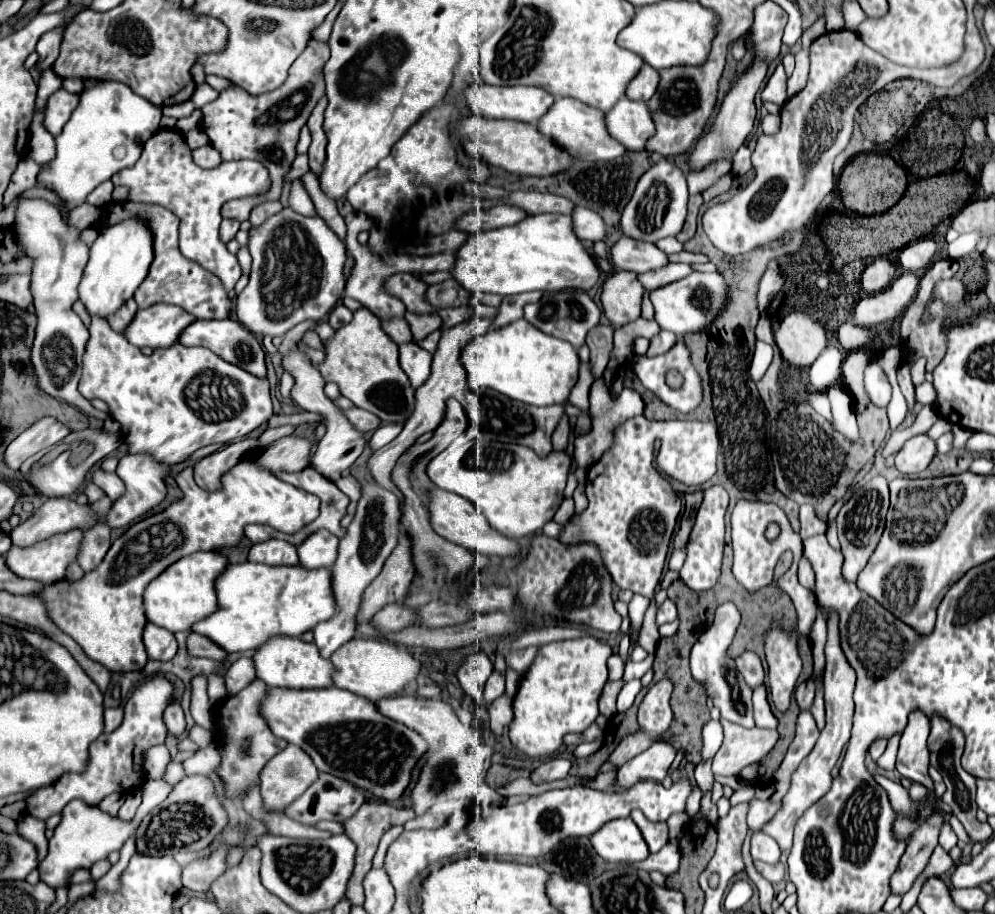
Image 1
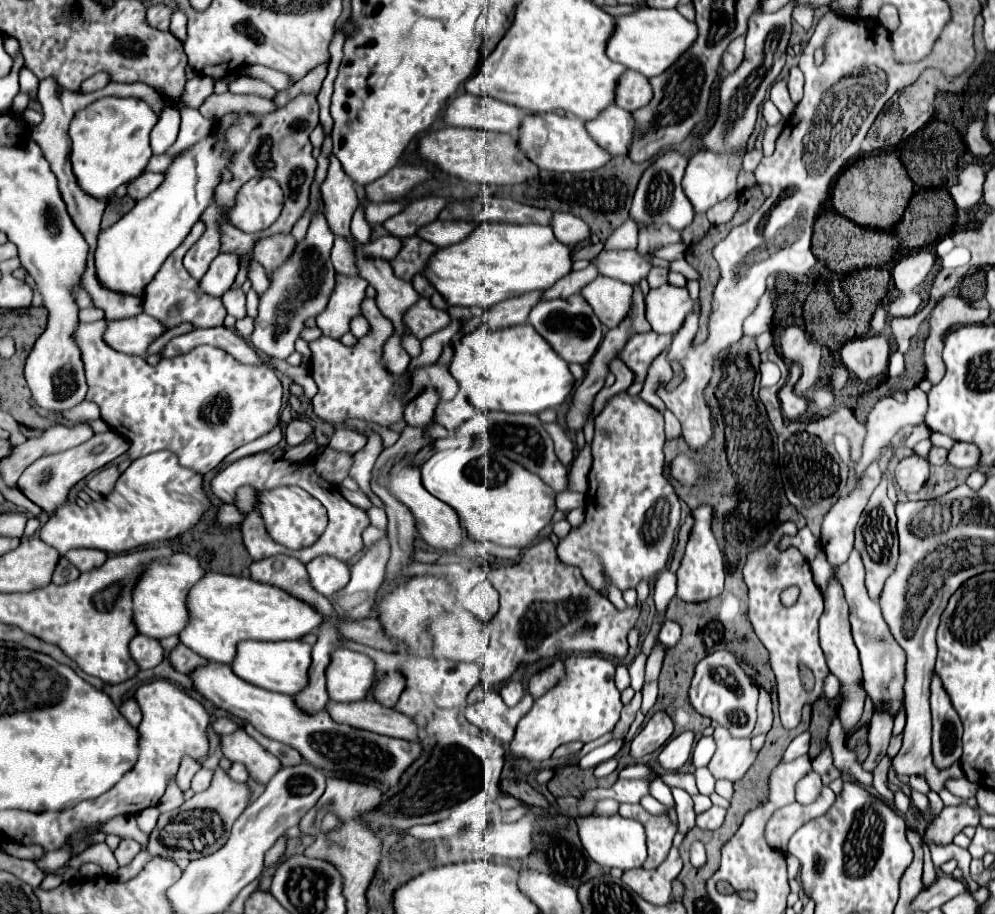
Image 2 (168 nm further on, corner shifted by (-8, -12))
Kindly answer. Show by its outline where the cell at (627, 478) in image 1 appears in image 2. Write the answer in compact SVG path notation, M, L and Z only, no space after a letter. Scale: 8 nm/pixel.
M621 392L617 396L613 396L603 412L597 416L595 420L595 438L593 438L593 468L589 472L589 486L593 486L587 494L587 508L585 508L585 522L579 528L573 528L569 532L567 538L563 538L557 546L557 554L561 558L561 562L565 564L575 564L581 570L581 576L585 578L585 582L593 588L603 592L605 590L605 578L603 578L603 570L607 572L611 584L615 584L619 590L627 590L627 588L635 588L639 584L639 580L647 580L653 582L655 576L667 566L667 558L671 554L671 546L673 546L673 536L675 530L679 528L679 514L681 514L681 506L679 506L679 498L671 486L671 480L665 476L665 456L663 456L663 444L665 444L665 434L663 434L663 414L659 410L655 410L651 404L647 404L643 398L639 396L631 396L627 392Z

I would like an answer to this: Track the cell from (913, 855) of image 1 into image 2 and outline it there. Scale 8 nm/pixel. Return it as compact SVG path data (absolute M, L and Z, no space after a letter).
M963 802L959 806L943 808L935 822L925 830L925 842L933 840L939 846L947 846L953 842L953 836L969 824L979 824L979 806L969 806Z

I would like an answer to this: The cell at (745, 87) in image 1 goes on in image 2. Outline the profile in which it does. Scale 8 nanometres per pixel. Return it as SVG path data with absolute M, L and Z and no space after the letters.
M697 152L687 166L683 192L693 204L695 214L705 214L711 206L735 192L735 176L741 166L743 152L717 156Z

